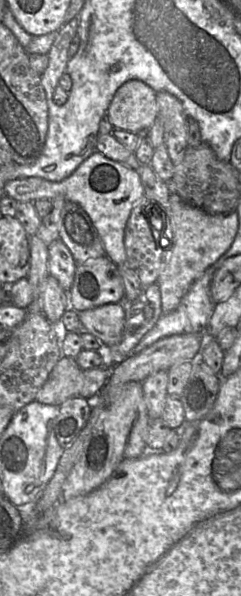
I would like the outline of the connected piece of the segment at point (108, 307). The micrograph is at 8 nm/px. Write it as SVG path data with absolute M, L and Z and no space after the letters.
M109 303L79 312L82 330L100 340L103 351L121 341L125 317L126 310L121 303Z

